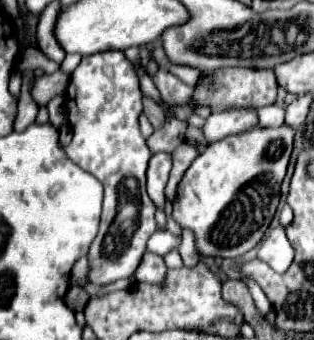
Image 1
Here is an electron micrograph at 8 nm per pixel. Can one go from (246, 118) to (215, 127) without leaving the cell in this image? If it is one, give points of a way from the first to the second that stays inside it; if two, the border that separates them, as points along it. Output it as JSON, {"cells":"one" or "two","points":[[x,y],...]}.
{"cells":"one","points":[[232,127]]}

